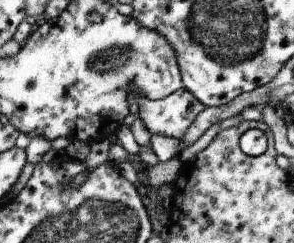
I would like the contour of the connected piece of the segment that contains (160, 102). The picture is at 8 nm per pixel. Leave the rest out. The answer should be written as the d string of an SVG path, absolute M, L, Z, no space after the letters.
M183 87L165 99L148 99L135 91L129 103L138 105L138 117L148 133L181 139L206 107Z

